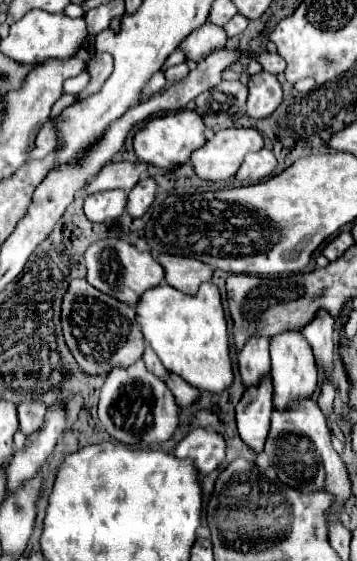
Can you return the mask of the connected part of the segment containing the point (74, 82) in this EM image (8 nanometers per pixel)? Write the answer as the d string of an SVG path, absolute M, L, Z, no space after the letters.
M83 72L83 74L75 76L75 78L65 80L65 84L63 84L63 92L79 94L79 92L81 92L81 90L83 90L87 84L89 84L89 72Z

